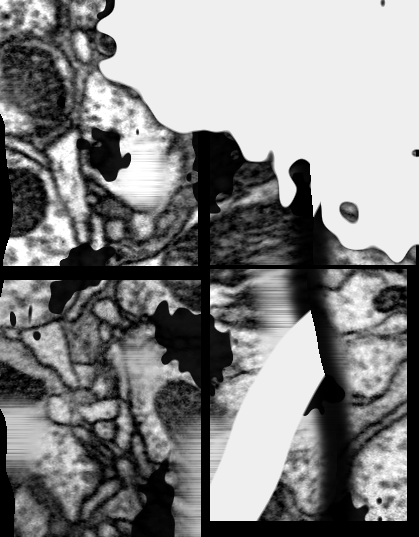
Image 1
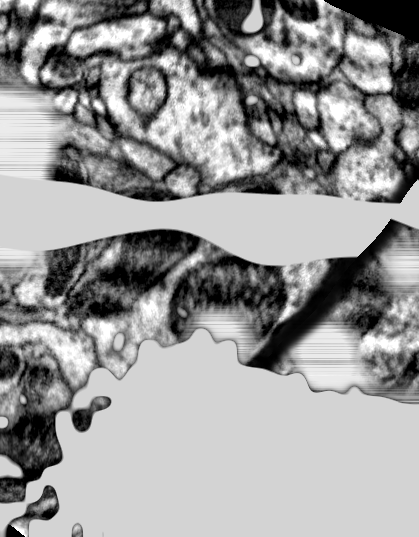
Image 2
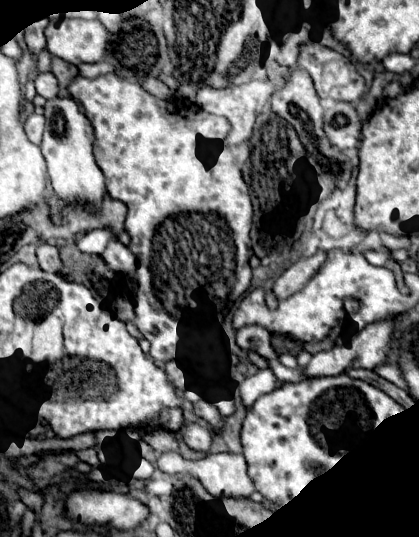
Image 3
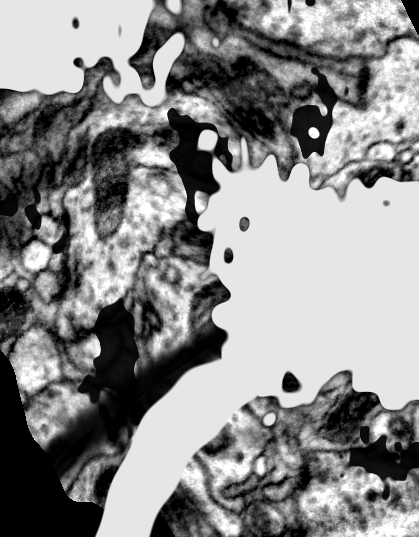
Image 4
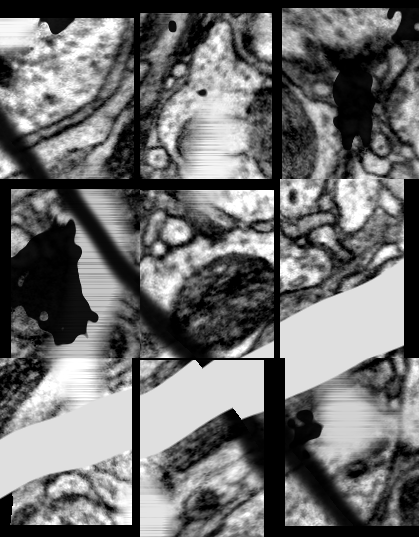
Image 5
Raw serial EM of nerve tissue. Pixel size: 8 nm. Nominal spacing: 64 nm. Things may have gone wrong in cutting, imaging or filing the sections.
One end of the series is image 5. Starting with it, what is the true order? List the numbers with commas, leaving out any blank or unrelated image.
5, 1, 3, 4, 2

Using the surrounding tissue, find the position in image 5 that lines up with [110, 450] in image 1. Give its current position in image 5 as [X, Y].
[379, 123]

